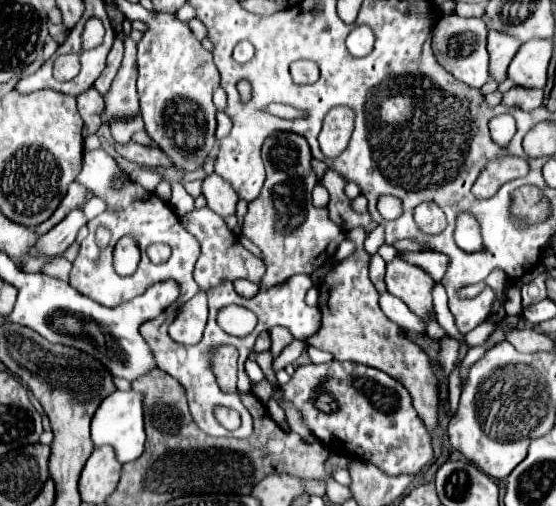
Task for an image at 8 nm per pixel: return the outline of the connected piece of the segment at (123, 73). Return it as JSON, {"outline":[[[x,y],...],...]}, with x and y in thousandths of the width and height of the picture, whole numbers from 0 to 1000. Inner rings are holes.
{"outline":[[[223,38],[223,121],[212,140],[212,148],[201,160],[198,180],[187,188],[187,239],[198,239],[205,231],[230,231],[248,223],[248,188],[245,188],[245,148],[248,148],[248,128],[245,128],[245,81],[237,81],[234,65],[234,42]]]}

